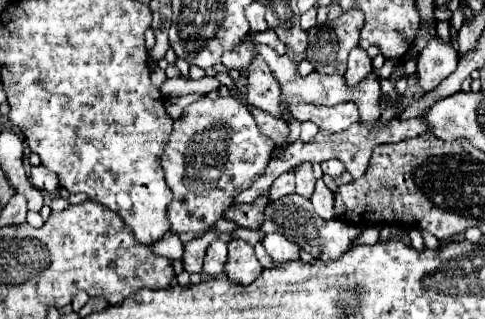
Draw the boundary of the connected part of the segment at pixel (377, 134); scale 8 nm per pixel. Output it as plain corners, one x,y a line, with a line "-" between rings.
414,118
410,120
392,120
388,124
382,124
380,120
374,124
374,126
366,126
366,124
360,124
360,126
350,126
348,130
344,132
330,132
330,136
326,136
326,130
318,132
310,142
302,142
302,140
296,140
294,144
290,144
288,148
280,150
280,156
272,158
268,168
266,168
266,174
262,178
258,178
254,182
254,186
250,186
250,190
244,190
240,192
236,198
234,198
234,204
244,204
244,202
254,202
258,196
262,196
262,192
268,192
272,182
286,170
292,170
296,164
300,162
310,162
310,164
322,164
324,160
330,160
330,158
338,158
340,162
346,164
348,172
352,174
352,178
360,178
364,172
366,172
366,166
368,166
368,160
372,156
372,150
378,146
378,144
396,144
400,140
406,140
410,136
418,136
418,134
424,134
424,132
430,132
426,130
426,124
422,122
416,122

